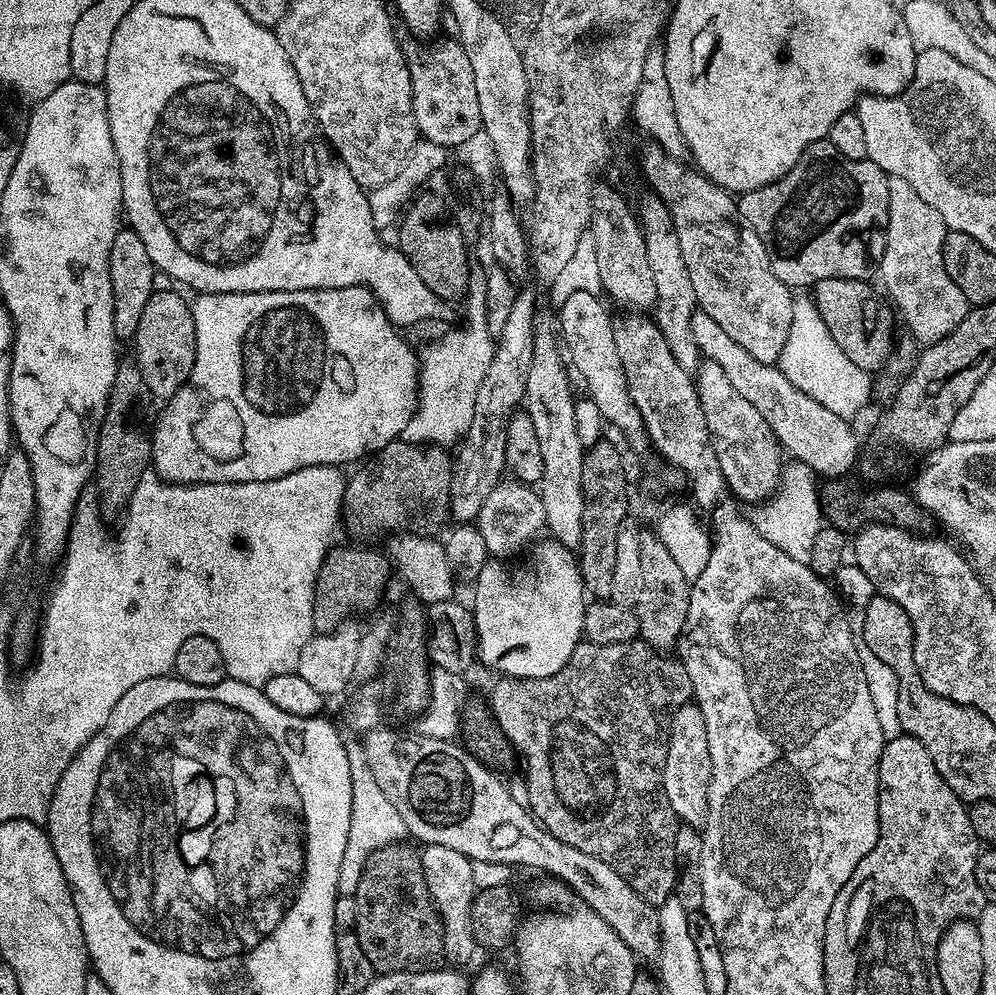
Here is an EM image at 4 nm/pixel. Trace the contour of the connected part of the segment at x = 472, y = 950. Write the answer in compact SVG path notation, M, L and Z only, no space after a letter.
M425 844L420 852L422 862L422 874L426 878L426 886L430 890L432 901L436 904L436 909L442 922L442 942L444 943L444 960L452 966L464 966L475 958L478 953L476 935L472 929L472 905L476 902L478 886L474 882L474 870L472 861L466 858L466 854L458 854L458 850L449 850L447 846L437 844Z

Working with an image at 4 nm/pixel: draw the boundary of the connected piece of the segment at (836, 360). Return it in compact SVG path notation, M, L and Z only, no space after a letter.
M800 294L792 301L794 318L790 322L790 334L786 346L782 348L778 366L802 394L810 394L814 402L822 402L826 410L834 410L834 414L845 418L853 418L868 404L872 396L873 373L862 370L862 366L854 366L850 358L834 342L834 334L822 322L822 314L818 314L815 299L808 294Z

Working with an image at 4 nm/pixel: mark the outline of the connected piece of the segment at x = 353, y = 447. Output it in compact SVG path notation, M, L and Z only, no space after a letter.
M362 284L346 286L345 288L315 288L314 290L294 290L293 292L209 292L203 299L204 320L196 326L196 357L194 358L194 370L190 370L190 378L173 396L159 409L154 420L152 429L152 462L151 467L161 480L170 484L241 484L242 482L266 482L277 480L291 472L297 472L303 468L327 468L329 466L355 465L372 455L373 452L382 450L390 442L401 439L406 430L406 422L416 412L416 401L420 386L420 366L418 363L418 352L415 352L406 341L400 337L401 329L392 324L390 318L384 312L376 295Z

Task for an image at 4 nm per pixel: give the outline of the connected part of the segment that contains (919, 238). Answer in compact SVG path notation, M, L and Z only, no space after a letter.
M889 176L888 189L890 210L886 246L878 265L878 273L884 283L886 296L888 291L887 299L899 315L900 312L904 315L915 343L927 346L946 338L946 334L950 334L950 330L954 330L954 326L966 318L970 305L966 294L954 286L954 278L946 274L942 246L949 229L944 227L942 218L938 218L938 210L927 204L914 191L914 186L910 186L910 182L905 182L903 178Z

